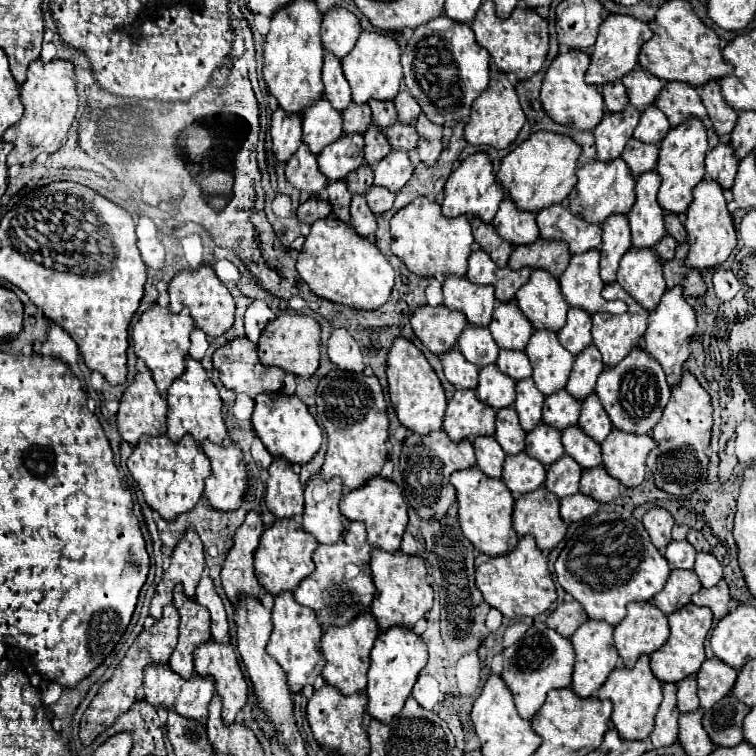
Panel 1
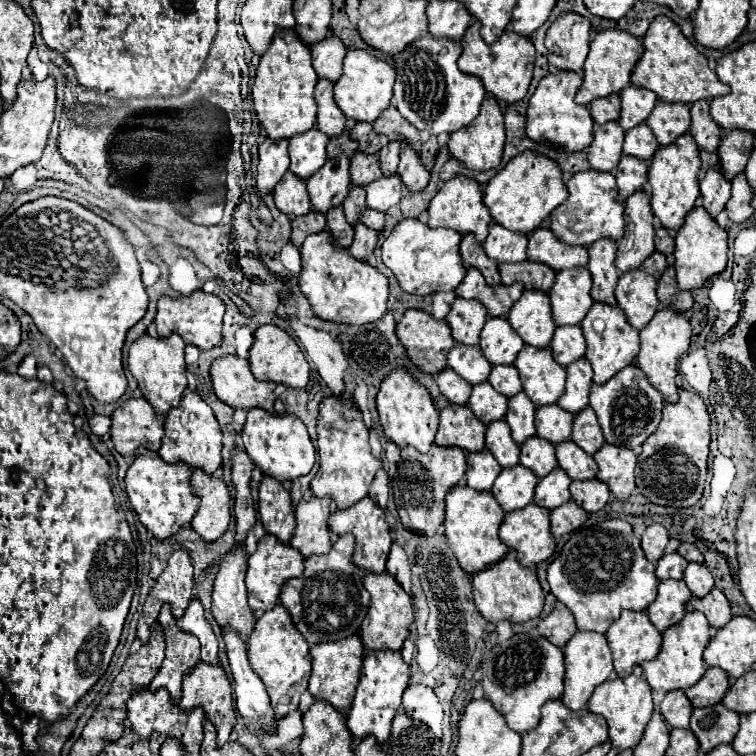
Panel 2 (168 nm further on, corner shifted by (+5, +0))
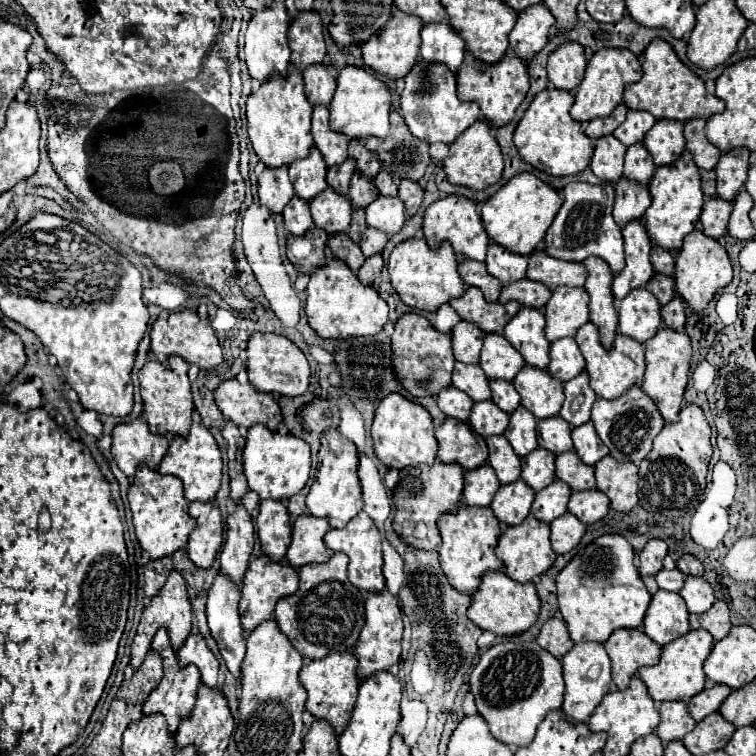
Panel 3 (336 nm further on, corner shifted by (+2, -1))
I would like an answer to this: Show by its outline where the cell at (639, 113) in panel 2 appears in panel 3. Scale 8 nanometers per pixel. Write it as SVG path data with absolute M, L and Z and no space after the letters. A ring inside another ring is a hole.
M629 110L627 120L613 132L613 136L621 140L625 146L631 146L641 142L653 124L655 124L655 118L651 118L647 110Z

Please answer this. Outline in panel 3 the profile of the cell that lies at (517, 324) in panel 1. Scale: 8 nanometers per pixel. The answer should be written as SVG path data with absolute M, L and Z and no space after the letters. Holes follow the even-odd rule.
M503 334L485 336L479 366L483 368L489 380L513 380L519 368L523 368L523 364L523 356L511 346L511 342L507 342L507 338L503 338Z

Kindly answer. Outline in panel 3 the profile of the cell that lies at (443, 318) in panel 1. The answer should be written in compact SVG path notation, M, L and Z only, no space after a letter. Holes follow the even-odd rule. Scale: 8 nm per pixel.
M403 314L397 324L395 332L391 334L391 348L393 348L393 368L397 380L415 396L437 396L441 388L451 384L453 372L453 348L451 348L451 334L439 332L431 326L425 316L419 314Z

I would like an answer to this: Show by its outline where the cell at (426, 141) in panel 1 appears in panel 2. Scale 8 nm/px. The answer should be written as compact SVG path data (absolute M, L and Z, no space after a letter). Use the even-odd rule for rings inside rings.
M406 145L400 153L400 165L398 165L398 177L404 183L404 187L414 193L422 191L424 185L428 185L430 173L424 169L420 157L412 153L412 145Z

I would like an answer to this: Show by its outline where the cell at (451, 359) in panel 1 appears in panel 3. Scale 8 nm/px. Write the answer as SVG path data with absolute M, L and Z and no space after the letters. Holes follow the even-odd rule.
M447 386L447 390L441 390L437 396L437 404L447 416L459 418L459 420L467 420L473 406L471 398L467 398L467 394L463 394L455 386Z

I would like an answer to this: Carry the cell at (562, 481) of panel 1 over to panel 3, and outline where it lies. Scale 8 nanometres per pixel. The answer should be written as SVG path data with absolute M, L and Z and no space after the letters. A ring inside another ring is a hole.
M555 478L549 486L545 486L543 490L537 492L531 512L535 518L549 524L567 512L569 496L571 496L571 488L567 486L567 482L559 482Z

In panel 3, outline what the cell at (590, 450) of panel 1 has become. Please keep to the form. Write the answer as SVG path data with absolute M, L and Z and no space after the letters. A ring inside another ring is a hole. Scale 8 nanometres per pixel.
M569 450L557 456L555 460L555 474L559 480L567 482L571 486L571 490L589 490L595 488L595 474L593 474L593 466L587 466L583 460L579 460L579 456Z

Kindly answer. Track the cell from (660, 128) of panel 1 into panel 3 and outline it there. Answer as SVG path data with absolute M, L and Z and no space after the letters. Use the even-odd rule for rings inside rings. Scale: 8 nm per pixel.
M639 142L639 146L629 146L625 154L625 176L637 180L639 184L647 184L655 172L655 162L647 154L647 148Z

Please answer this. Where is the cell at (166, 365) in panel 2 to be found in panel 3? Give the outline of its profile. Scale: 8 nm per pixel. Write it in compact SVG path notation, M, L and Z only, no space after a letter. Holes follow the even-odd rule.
M169 358L167 364L159 360L147 360L145 366L139 370L139 382L141 382L141 398L145 406L145 416L149 430L153 434L183 434L187 436L191 426L191 412L193 412L193 398L191 398L191 386L187 378L189 362L183 362L183 358Z

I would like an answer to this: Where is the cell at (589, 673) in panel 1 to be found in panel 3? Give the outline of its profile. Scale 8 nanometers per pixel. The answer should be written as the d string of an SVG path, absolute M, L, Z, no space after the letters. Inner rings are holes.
M579 642L563 658L563 678L565 678L565 702L563 712L577 722L587 722L593 710L599 706L601 698L611 690L611 660L601 642Z

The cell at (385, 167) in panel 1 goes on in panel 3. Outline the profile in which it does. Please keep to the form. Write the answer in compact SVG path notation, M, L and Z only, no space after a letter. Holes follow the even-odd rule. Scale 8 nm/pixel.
M379 196L365 208L365 212L367 212L367 224L383 230L385 234L399 232L405 220L405 204L399 196L395 198Z

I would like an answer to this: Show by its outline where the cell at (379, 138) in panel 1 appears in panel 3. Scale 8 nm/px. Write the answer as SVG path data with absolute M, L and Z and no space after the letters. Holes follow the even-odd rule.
M355 172L347 196L351 198L353 208L365 208L379 196L379 190L375 190L375 182L371 178L363 178L363 174Z

